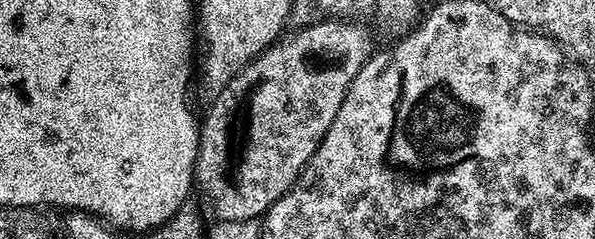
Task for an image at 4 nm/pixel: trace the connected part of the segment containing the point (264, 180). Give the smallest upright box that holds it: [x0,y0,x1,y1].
[193,19,375,221]

